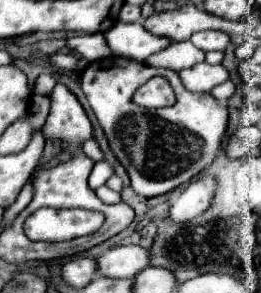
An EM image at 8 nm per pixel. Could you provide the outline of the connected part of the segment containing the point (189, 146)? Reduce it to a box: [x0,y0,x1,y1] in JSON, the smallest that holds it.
[79,57,227,197]

